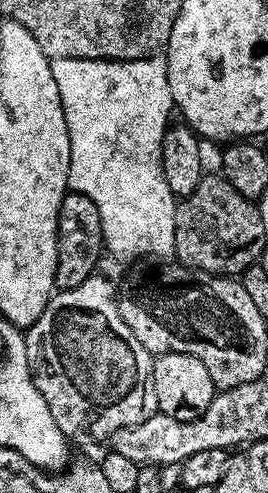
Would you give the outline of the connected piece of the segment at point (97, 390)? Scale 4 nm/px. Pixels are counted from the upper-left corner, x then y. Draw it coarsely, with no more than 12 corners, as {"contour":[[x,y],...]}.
{"contour":[[101,275],[24,333],[65,438],[158,412],[153,354]]}

